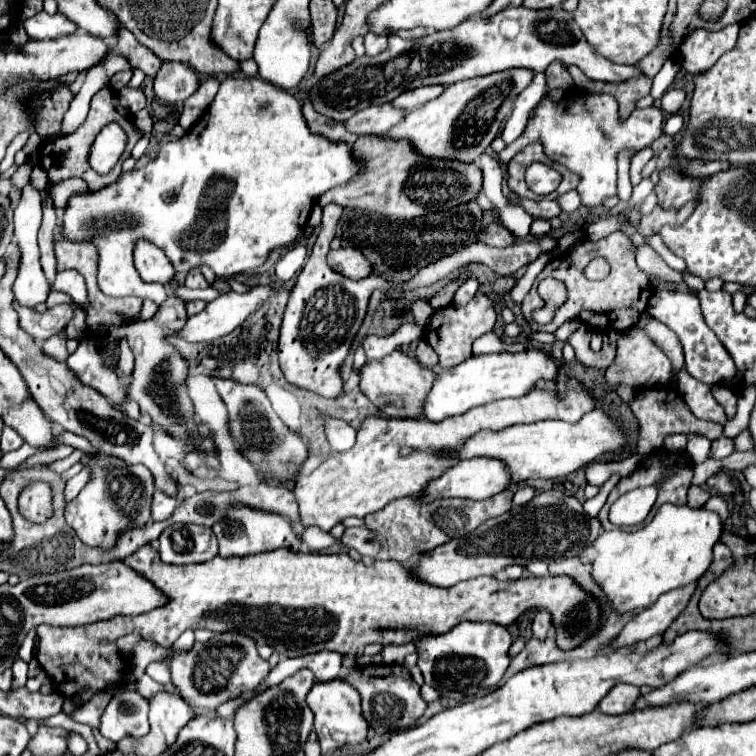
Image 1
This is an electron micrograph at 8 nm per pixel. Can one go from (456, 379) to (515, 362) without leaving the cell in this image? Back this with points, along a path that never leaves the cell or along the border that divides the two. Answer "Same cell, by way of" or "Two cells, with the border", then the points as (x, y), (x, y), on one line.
Same cell, by way of (488, 367)

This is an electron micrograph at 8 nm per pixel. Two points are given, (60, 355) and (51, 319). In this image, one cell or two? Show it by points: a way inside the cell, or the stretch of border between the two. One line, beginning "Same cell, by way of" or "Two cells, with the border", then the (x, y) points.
Two cells, with the border (40, 343), (46, 341), (47, 339), (50, 339), (53, 335), (59, 334), (60, 332), (66, 330)

